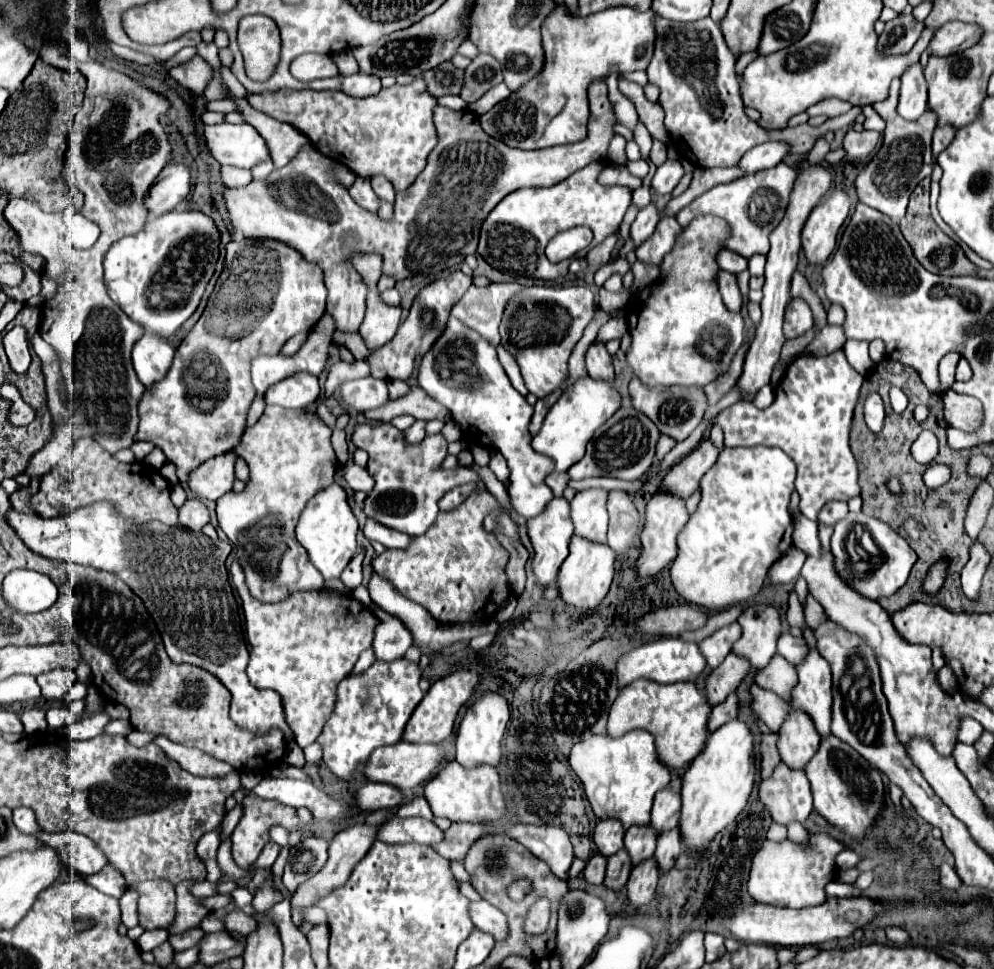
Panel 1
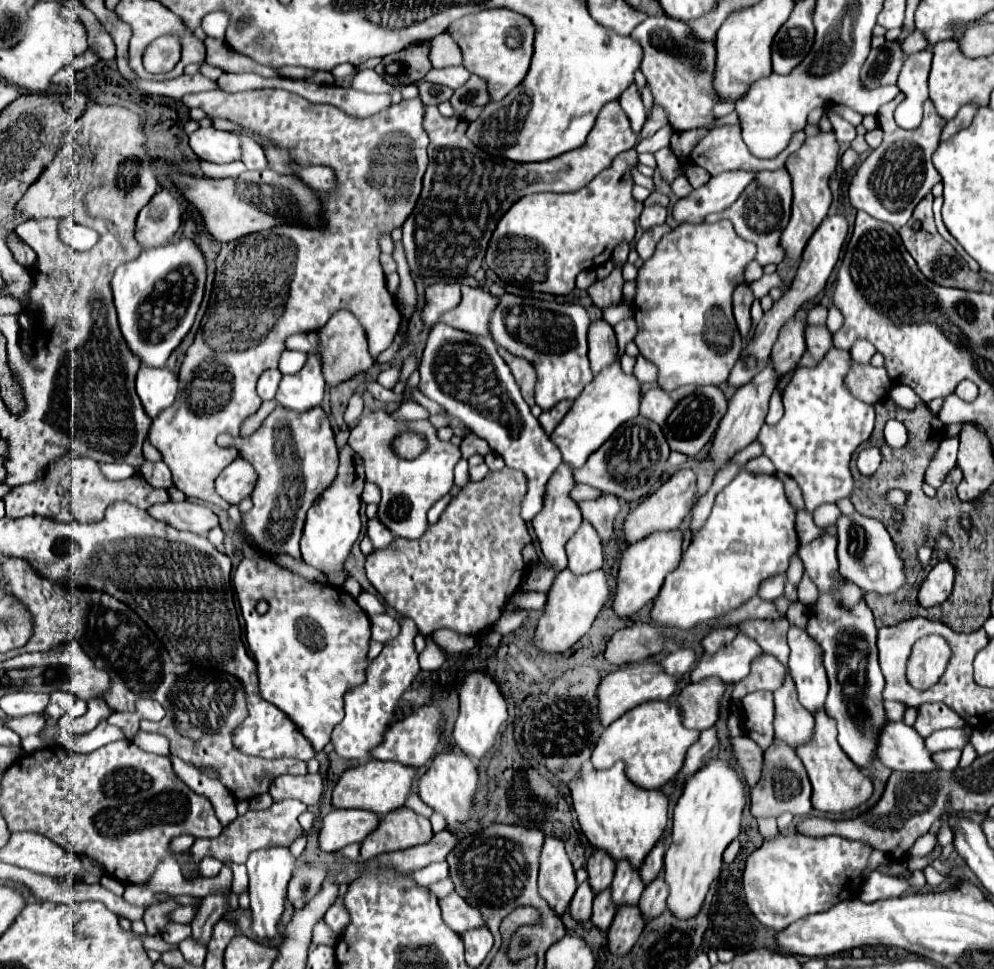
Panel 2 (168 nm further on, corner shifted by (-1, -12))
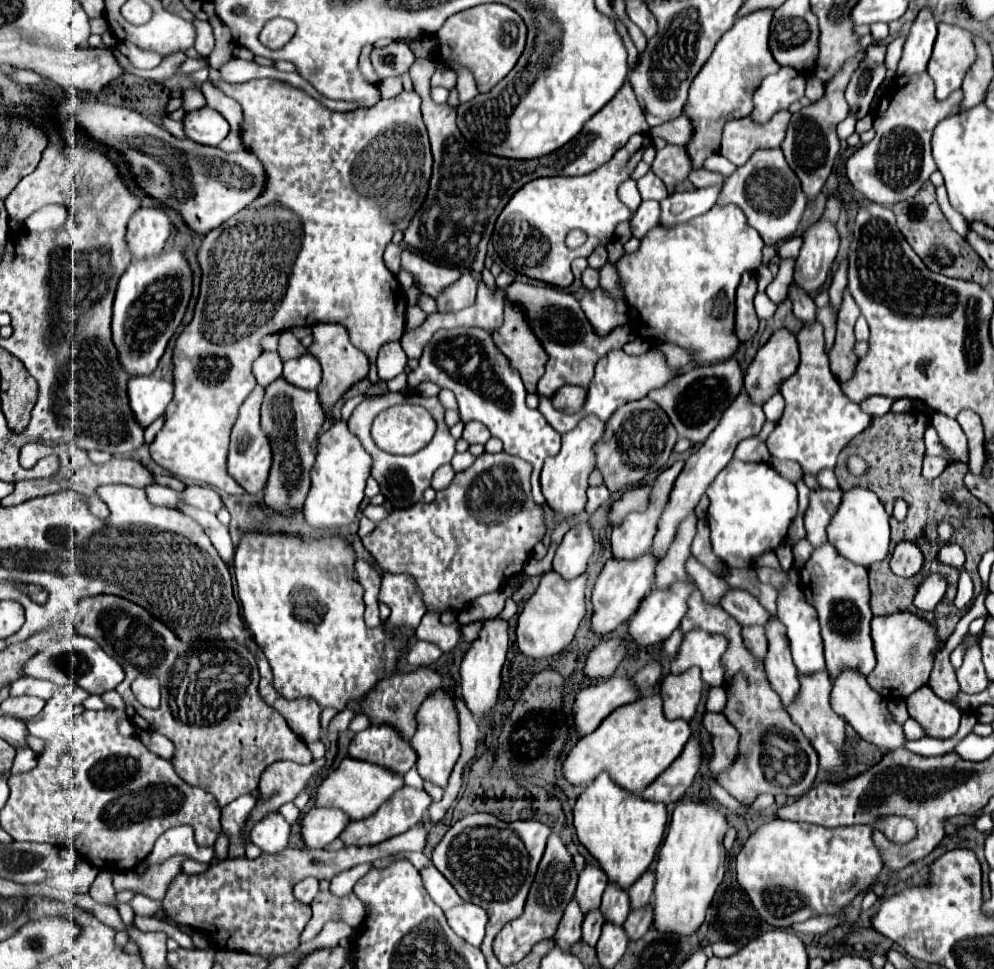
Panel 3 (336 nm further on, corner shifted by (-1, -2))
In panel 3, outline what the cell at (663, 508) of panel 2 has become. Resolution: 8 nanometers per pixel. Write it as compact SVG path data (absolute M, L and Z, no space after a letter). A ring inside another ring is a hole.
M675 461L669 469L665 469L653 483L649 509L645 513L629 513L625 523L613 529L611 553L615 559L637 559L649 551L655 535L655 525L663 513L663 505L667 505L667 497L681 469L683 461Z

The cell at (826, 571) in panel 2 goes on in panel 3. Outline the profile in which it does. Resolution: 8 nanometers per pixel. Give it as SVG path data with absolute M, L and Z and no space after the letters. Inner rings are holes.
M817 489L809 493L809 507L805 511L805 529L807 529L807 539L819 547L823 541L827 541L827 525L833 519L839 503L841 503L841 489Z

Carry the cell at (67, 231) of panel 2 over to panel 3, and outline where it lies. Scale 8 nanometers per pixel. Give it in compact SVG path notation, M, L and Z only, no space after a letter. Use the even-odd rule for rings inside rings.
M47 205L37 209L25 219L25 227L29 231L45 231L45 229L57 229L67 221L67 209L61 205Z

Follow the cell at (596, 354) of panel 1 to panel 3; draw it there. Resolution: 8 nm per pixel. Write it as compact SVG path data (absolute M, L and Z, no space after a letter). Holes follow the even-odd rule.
M601 287L585 291L581 299L581 309L585 311L587 319L599 335L607 335L615 327L625 325L629 321L627 305L623 305L619 299L615 299L609 291Z

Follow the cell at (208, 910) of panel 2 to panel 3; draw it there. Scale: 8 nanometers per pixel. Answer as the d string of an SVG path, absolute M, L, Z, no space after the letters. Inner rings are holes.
M315 759L307 765L299 765L291 761L279 761L269 765L261 775L261 783L259 783L261 799L257 801L247 821L247 833L251 831L251 825L255 825L255 821L263 819L267 811L277 811L283 803L293 801L305 789L311 775L323 767L323 763L325 759Z

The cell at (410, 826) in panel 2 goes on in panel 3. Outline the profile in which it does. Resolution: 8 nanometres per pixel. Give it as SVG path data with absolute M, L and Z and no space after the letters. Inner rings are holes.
M403 785L373 815L369 815L367 819L361 819L361 821L349 821L347 827L343 829L343 833L339 835L339 839L345 845L355 845L355 847L377 845L381 841L387 841L387 839L391 839L395 835L401 835L407 829L415 827L423 819L423 815L427 813L429 805L431 805L431 797L423 789L415 789L415 787Z

